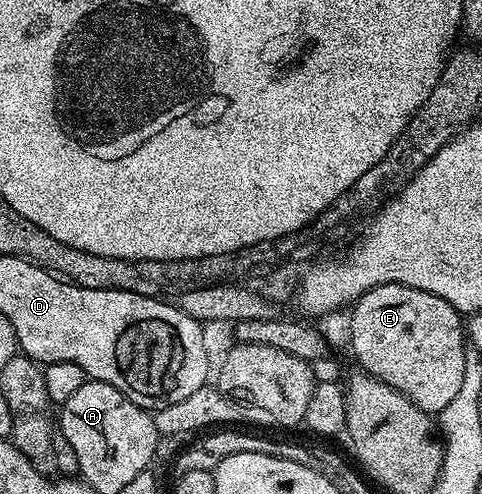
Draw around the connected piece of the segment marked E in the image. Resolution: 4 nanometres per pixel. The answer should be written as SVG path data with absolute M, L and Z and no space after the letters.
M382 284L378 288L374 288L362 295L351 307L350 313L352 313L352 354L356 357L357 364L360 365L357 367L363 373L382 380L382 384L390 384L390 388L402 392L402 396L406 396L415 406L422 408L426 413L433 416L439 415L440 410L446 408L446 404L450 404L450 400L454 400L454 396L458 393L458 388L462 388L466 326L462 321L462 315L446 300L442 300L442 296L430 296L430 292L422 292L422 288L406 288L402 284Z

